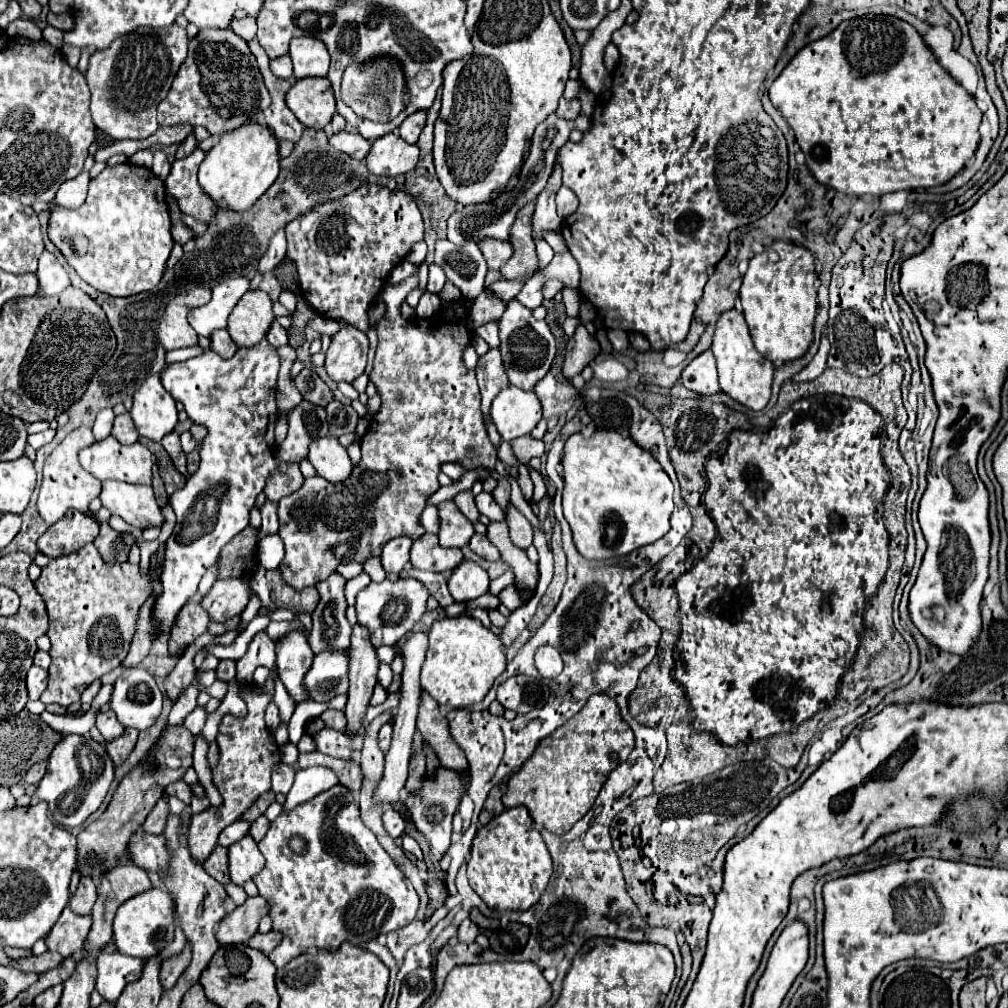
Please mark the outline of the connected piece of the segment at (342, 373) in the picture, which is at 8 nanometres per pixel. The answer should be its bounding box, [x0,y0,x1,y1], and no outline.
[325,327,369,381]

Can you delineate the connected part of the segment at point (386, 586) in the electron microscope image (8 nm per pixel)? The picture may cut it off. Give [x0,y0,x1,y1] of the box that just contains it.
[357,579,429,647]

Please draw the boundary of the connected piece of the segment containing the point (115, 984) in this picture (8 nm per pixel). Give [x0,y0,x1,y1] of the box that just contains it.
[97,953,147,1003]

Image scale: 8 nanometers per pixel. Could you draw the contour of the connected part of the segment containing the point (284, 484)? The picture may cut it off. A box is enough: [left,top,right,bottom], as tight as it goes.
[263,463,303,501]

